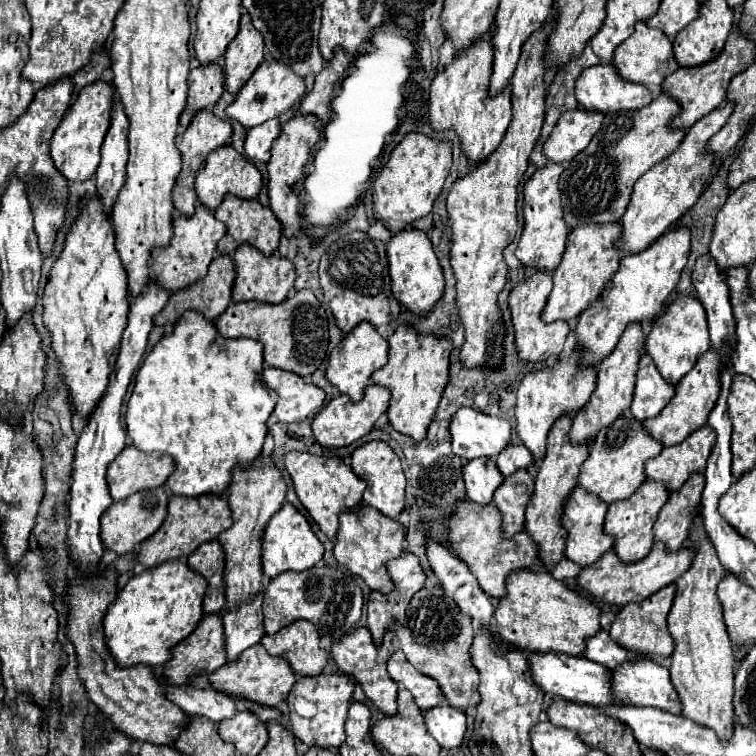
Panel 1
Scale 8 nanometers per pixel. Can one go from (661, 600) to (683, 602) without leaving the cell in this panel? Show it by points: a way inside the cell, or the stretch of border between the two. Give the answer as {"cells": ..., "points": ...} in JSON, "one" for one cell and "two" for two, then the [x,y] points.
{"cells":"two","points":[[667,663],[674,652],[674,642],[667,628],[667,616],[675,595],[674,584]]}

